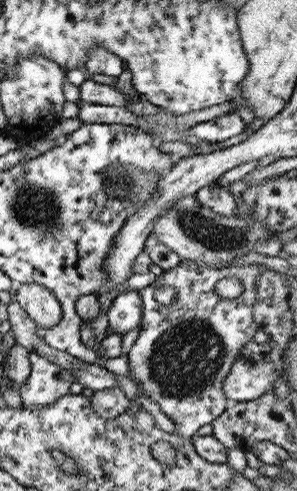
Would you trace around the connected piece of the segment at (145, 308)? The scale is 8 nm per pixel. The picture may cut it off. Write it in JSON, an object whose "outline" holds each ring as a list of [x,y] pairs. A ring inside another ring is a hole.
{"outline":[[[180,261],[176,268],[163,271],[151,284],[139,289],[142,330],[126,352],[128,373],[132,379],[140,383],[144,395],[150,397],[160,411],[172,421],[176,435],[192,438],[202,425],[212,423],[225,410],[228,401],[222,391],[222,382],[228,375],[240,348],[248,344],[255,333],[251,317],[252,306],[260,293],[256,288],[256,281],[264,268],[263,265],[256,264],[208,269]],[[226,277],[236,277],[242,283],[242,293],[234,299],[222,299],[214,293],[214,285]],[[158,287],[170,287],[176,295],[174,300],[167,305],[158,303],[154,299],[154,291]]]}

